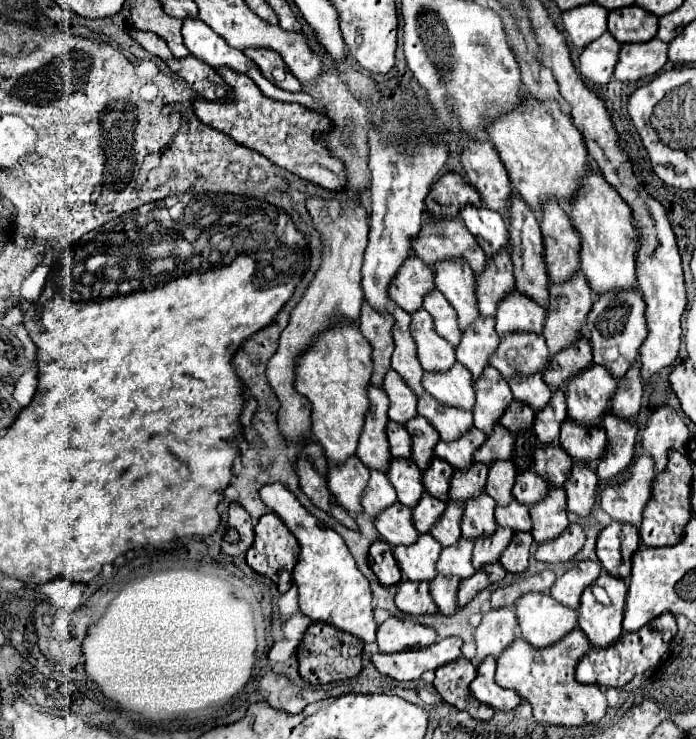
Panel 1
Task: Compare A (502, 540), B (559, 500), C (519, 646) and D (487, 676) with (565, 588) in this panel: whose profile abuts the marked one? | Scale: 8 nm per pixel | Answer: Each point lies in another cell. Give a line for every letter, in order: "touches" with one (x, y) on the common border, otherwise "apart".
A: apart
B: apart
C: apart
D: apart

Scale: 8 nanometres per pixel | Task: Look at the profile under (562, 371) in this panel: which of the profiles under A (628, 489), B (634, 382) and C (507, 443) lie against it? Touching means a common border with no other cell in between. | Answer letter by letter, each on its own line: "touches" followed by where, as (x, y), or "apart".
A: apart
B: apart
C: apart

